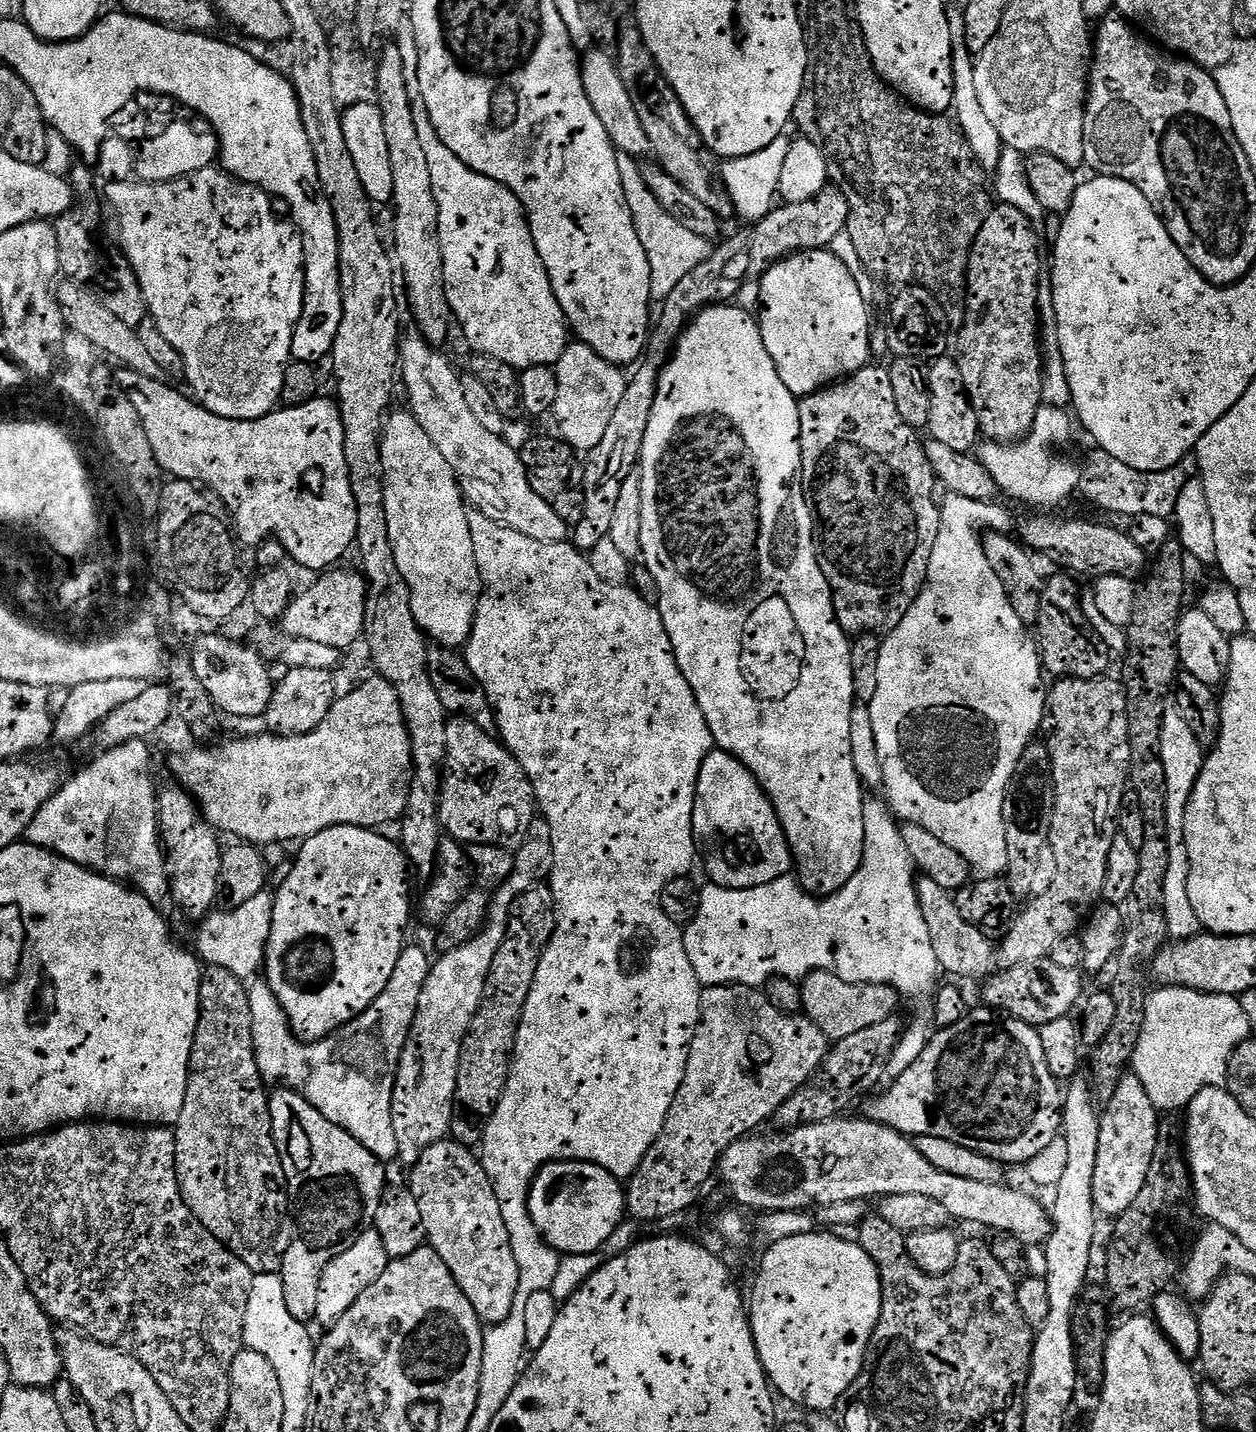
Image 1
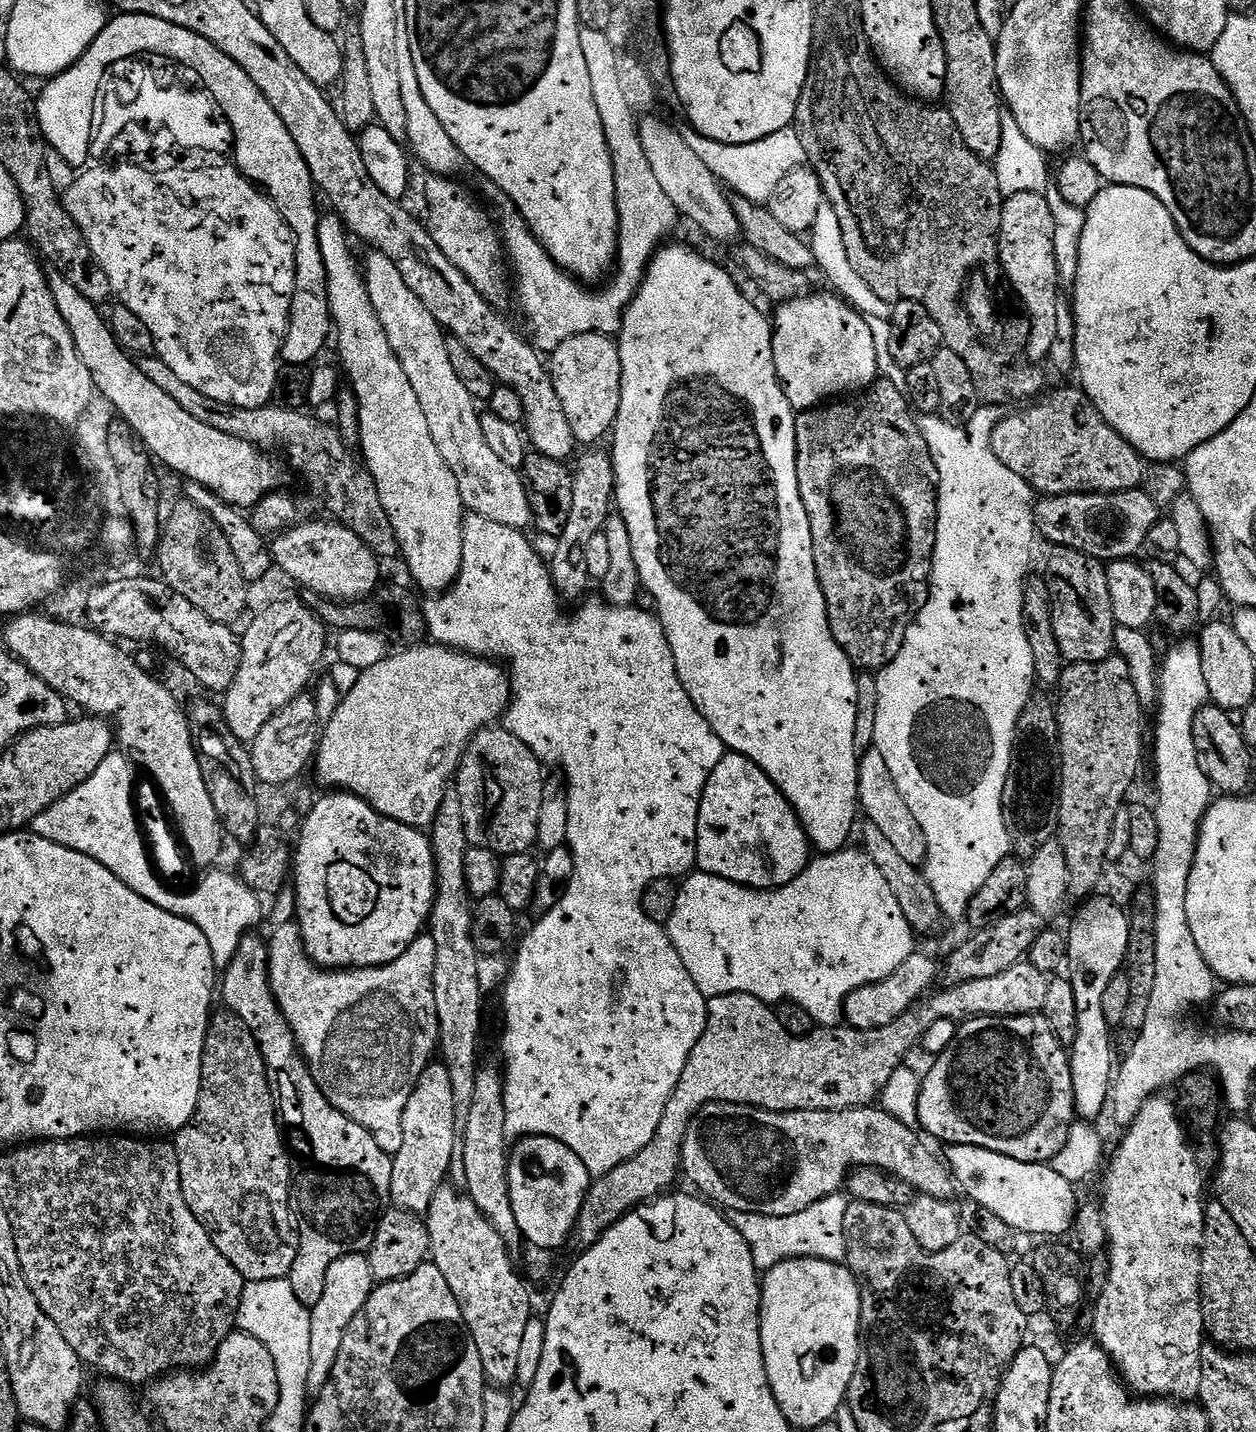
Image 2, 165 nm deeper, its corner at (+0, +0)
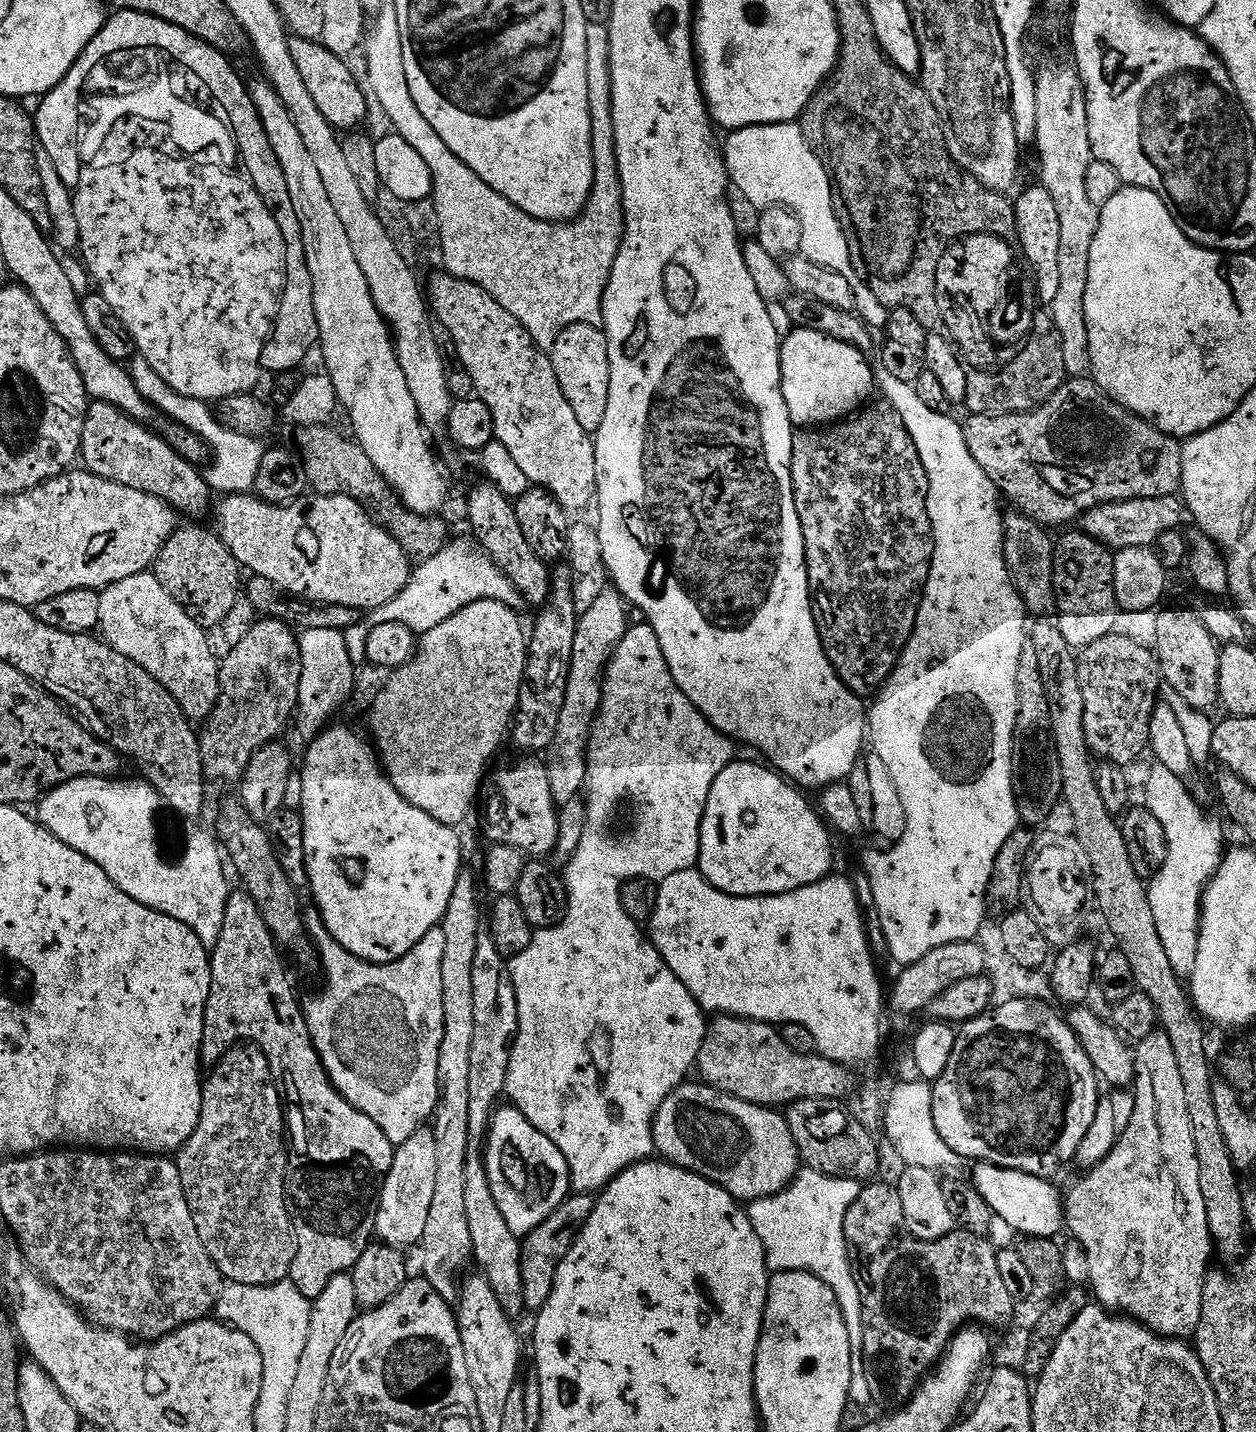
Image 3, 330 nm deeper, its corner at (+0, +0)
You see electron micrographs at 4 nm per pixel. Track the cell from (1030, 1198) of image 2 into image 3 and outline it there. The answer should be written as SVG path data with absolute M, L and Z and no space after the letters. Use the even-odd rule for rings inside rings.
M983 1162L975 1165L976 1173L970 1176L971 1183L978 1194L989 1204L993 1217L1004 1224L1009 1224L1014 1231L1025 1236L1059 1237L1060 1227L1066 1224L1064 1215L1065 1201L1056 1193L1056 1188L1043 1176L1031 1176L1018 1170L999 1168L996 1164Z

